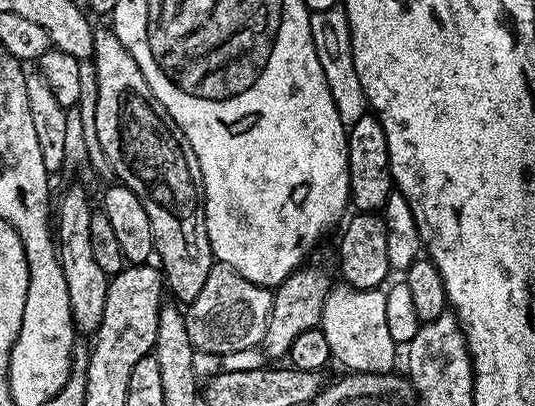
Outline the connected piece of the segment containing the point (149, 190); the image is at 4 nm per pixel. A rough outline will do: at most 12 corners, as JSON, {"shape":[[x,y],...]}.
{"shape":[[113,27],[94,28],[96,138],[152,222],[179,305],[215,264],[186,135]]}

